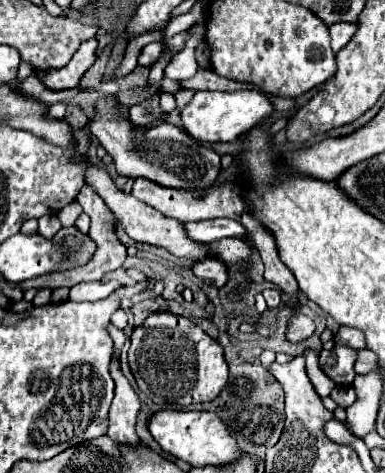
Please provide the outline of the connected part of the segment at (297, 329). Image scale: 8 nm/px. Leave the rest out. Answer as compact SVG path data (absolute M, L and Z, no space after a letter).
M297 315L297 317L291 321L291 325L289 325L287 339L289 339L289 341L303 341L303 339L307 339L309 335L313 335L313 331L315 331L315 323L313 323L309 317L305 317L305 315Z

